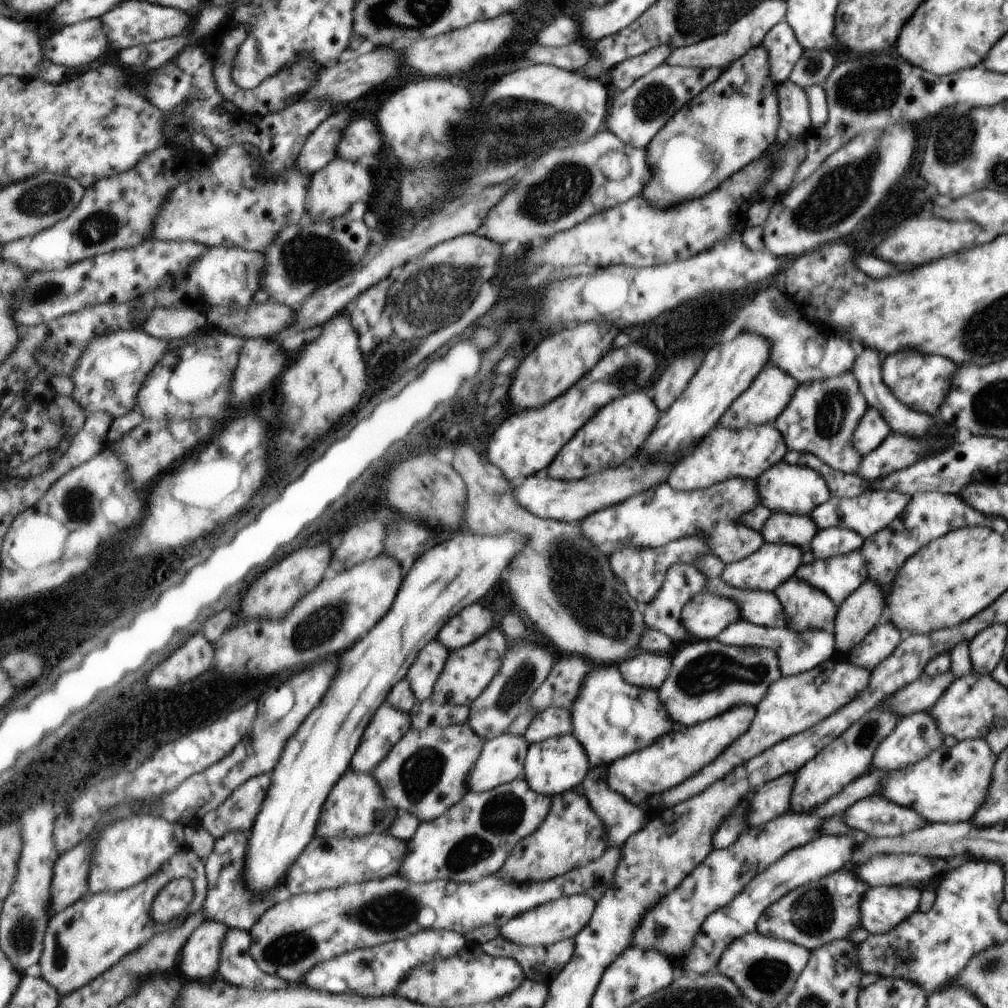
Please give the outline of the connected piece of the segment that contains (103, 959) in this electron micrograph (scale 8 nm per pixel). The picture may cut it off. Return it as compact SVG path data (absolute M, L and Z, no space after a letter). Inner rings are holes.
M185 845L169 862L166 862L166 865L163 865L159 873L146 881L122 891L99 894L89 892L74 905L58 912L46 932L45 950L39 962L40 976L51 983L62 998L66 997L89 985L109 969L113 969L117 962L121 962L129 952L139 950L143 942L147 942L145 938L139 938L139 934L145 932L147 926L153 926L153 932L149 932L149 938L155 932L167 932L173 929L173 926L177 926L180 922L162 925L153 921L152 904L172 880L182 877L192 880L194 886L194 897L189 913L201 911L208 895L206 861Z

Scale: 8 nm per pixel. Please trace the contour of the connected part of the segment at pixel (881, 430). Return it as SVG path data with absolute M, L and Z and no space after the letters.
M869 407L852 435L852 445L861 455L873 452L891 434L891 424L876 408Z

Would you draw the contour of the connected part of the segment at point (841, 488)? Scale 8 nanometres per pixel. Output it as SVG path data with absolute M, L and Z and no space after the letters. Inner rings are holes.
M787 450L782 458L786 463L810 467L816 471L825 481L830 489L830 496L834 497L856 497L867 488L863 479L855 473L842 473L829 468L819 457L809 453L800 453Z

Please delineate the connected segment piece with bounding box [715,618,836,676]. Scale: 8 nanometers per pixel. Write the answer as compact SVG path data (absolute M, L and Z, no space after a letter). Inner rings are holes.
M741 618L727 625L717 636L720 643L729 646L738 647L765 647L774 650L778 656L778 666L781 668L781 676L789 676L789 674L801 674L805 670L809 670L825 662L827 658L836 656L834 650L834 638L829 629L815 630L807 629L798 633L797 631L788 629L787 627L764 627L754 625ZM829 632L829 634L827 634Z

